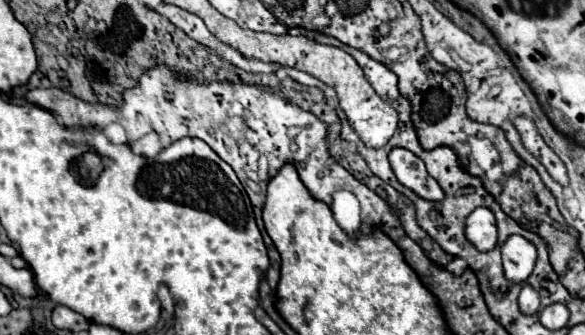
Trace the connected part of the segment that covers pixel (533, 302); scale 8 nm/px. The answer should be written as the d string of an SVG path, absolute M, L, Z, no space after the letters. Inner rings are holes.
M524 285L522 291L520 291L520 297L518 297L518 303L522 307L522 313L526 315L534 315L540 311L540 295L538 291L532 287L532 285Z

